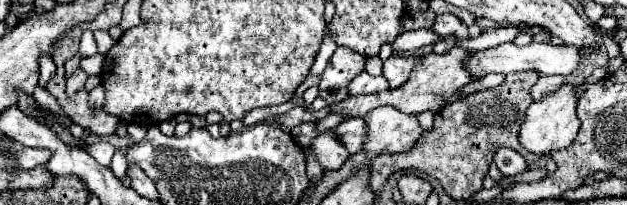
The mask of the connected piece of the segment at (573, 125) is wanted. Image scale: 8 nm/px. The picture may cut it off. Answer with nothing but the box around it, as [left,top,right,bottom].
[519,83,581,155]

